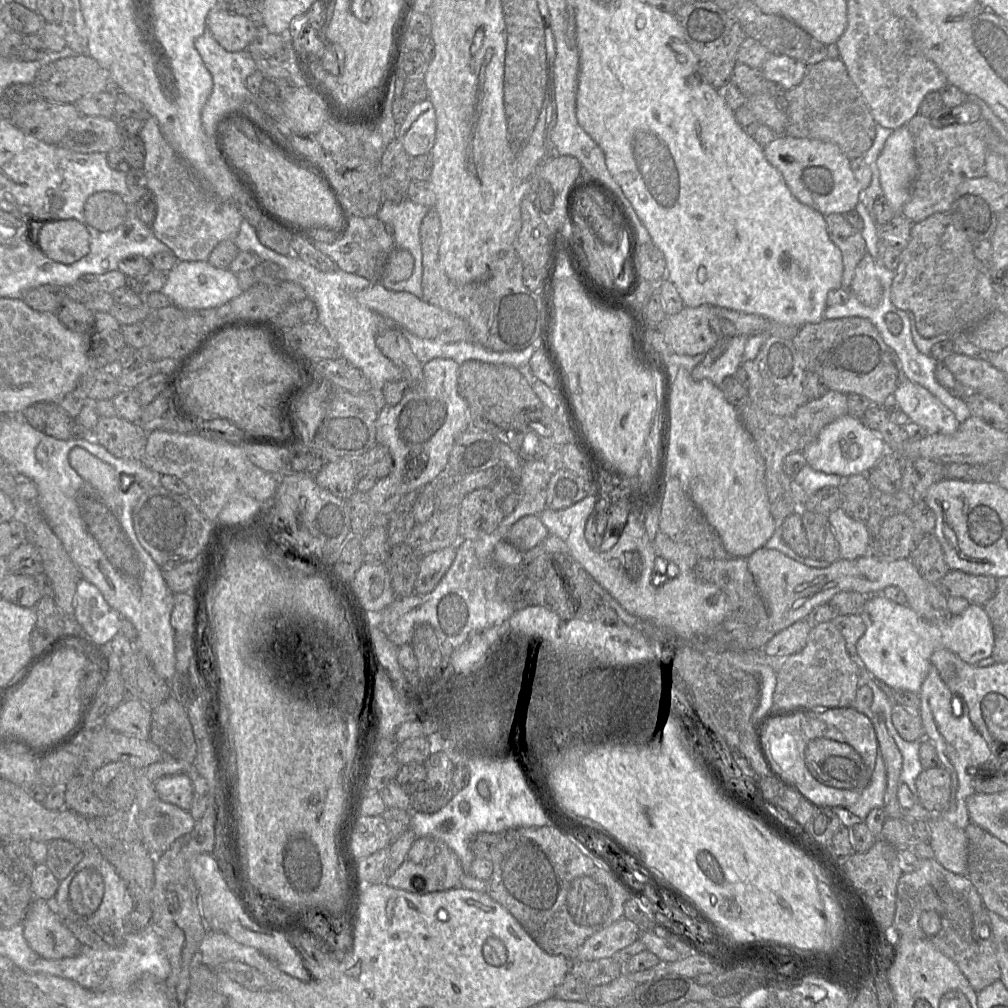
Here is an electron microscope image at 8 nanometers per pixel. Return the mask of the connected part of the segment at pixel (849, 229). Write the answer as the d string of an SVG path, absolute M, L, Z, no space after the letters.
M829 214L825 216L825 221L829 238L842 254L842 288L850 290L855 268L867 253L865 240L861 231L851 226L842 214Z

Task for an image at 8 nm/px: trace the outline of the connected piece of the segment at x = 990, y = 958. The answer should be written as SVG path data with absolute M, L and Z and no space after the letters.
M920 859L919 868L903 873L896 889L894 928L900 937L915 937L928 942L959 967L970 986L979 992L1001 977L989 911L967 875L956 875L946 870L936 859Z

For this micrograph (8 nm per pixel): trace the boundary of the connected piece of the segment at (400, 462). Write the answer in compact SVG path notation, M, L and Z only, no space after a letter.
M435 358L423 365L423 380L422 382L415 386L410 387L408 392L404 395L402 400L394 406L389 406L381 403L379 412L378 412L378 418L376 421L376 439L378 444L385 445L393 458L393 468L389 476L395 480L395 483L397 484L399 488L399 492L402 495L406 495L407 493L418 493L423 487L434 481L445 469L448 463L449 455L452 450L453 444L456 440L456 438L464 431L466 431L468 428L471 427L470 423L470 412L469 412L469 406L465 399L460 395L458 390L458 374L459 374L459 368L460 364L455 362L451 359L445 359L445 358Z

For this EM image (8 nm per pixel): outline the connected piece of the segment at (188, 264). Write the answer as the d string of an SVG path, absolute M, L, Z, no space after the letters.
M178 261L167 273L167 280L161 292L171 301L173 306L181 309L212 309L229 303L243 291L237 276L229 269L212 266L208 261Z

